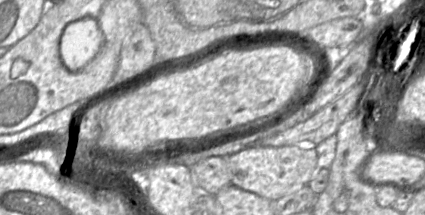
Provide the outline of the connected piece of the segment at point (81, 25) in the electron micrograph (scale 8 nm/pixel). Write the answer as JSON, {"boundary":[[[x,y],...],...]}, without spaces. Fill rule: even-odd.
{"boundary":[[[84,17],[70,22],[59,41],[61,61],[69,71],[81,70],[97,55],[102,44],[103,35],[97,19]]]}

